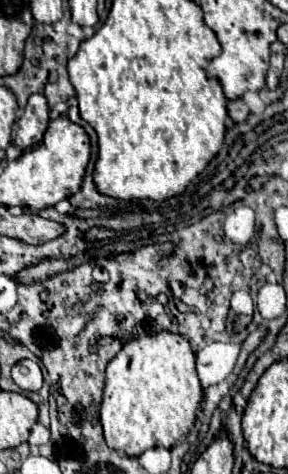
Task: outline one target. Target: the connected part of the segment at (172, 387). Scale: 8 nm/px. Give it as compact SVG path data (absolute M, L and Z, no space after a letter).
M158 332L134 338L106 366L106 386L100 406L100 422L110 448L128 456L140 456L154 446L172 448L190 432L202 400L194 354L182 334Z

